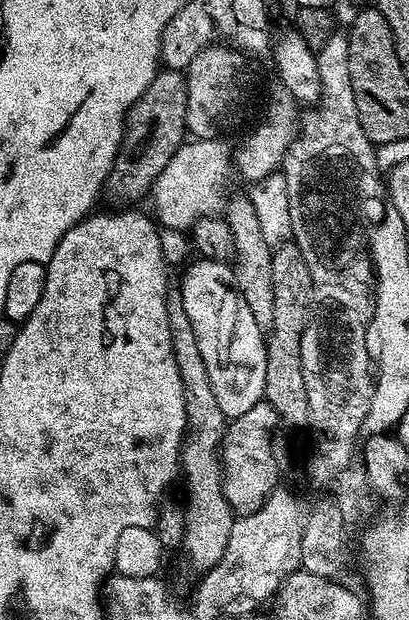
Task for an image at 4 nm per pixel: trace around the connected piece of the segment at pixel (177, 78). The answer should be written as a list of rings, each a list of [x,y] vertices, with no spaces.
[[[162,68],[151,79],[147,91],[125,115],[125,138],[121,140],[121,154],[105,180],[105,189],[121,203],[137,203],[140,197],[150,196],[155,179],[171,155],[187,140],[185,116],[187,115],[187,87],[184,72]]]

